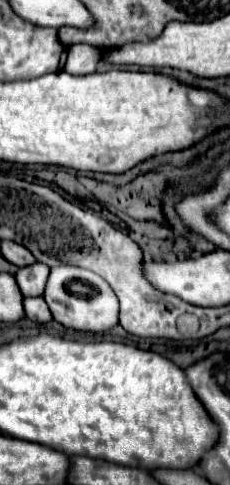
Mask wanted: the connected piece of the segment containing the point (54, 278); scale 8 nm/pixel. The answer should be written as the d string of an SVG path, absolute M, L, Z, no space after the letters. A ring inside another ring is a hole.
M67 264L51 268L43 298L49 304L53 318L65 328L73 328L81 332L105 332L119 324L119 302L115 292L103 278L99 278L91 270L83 270Z

